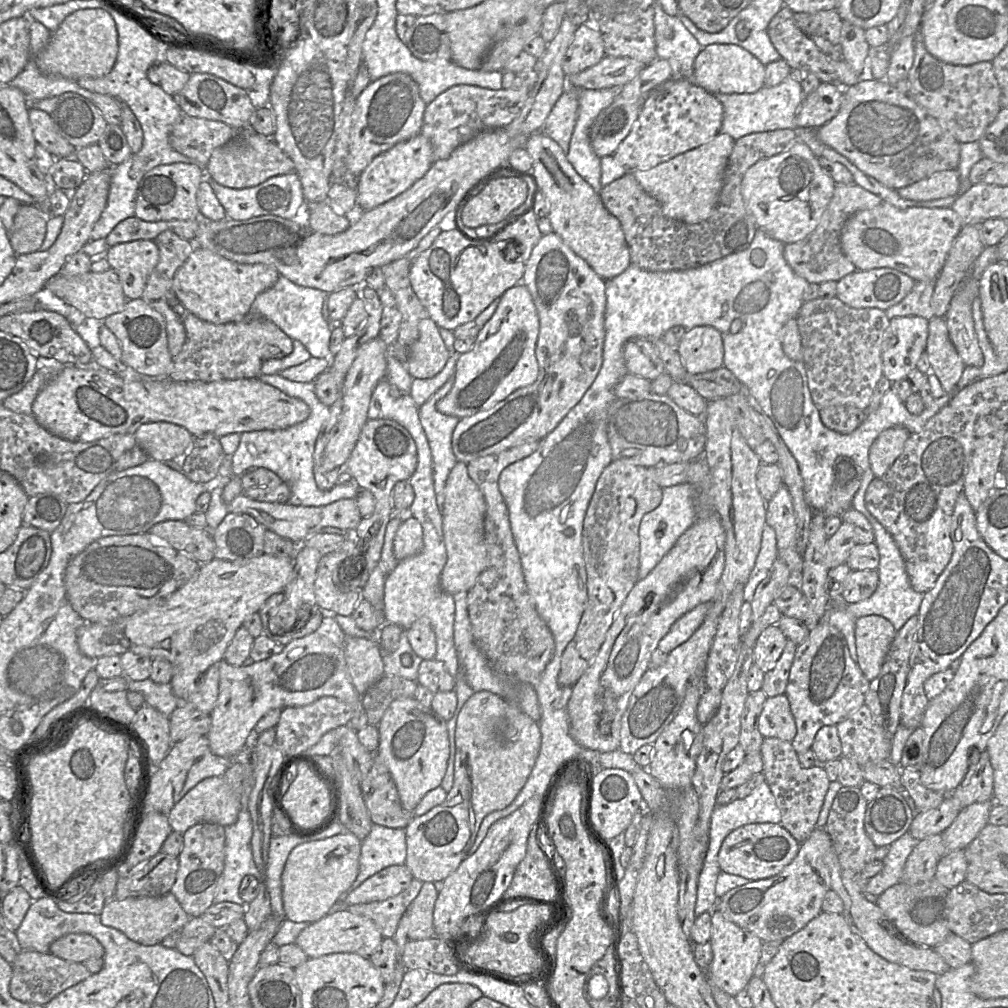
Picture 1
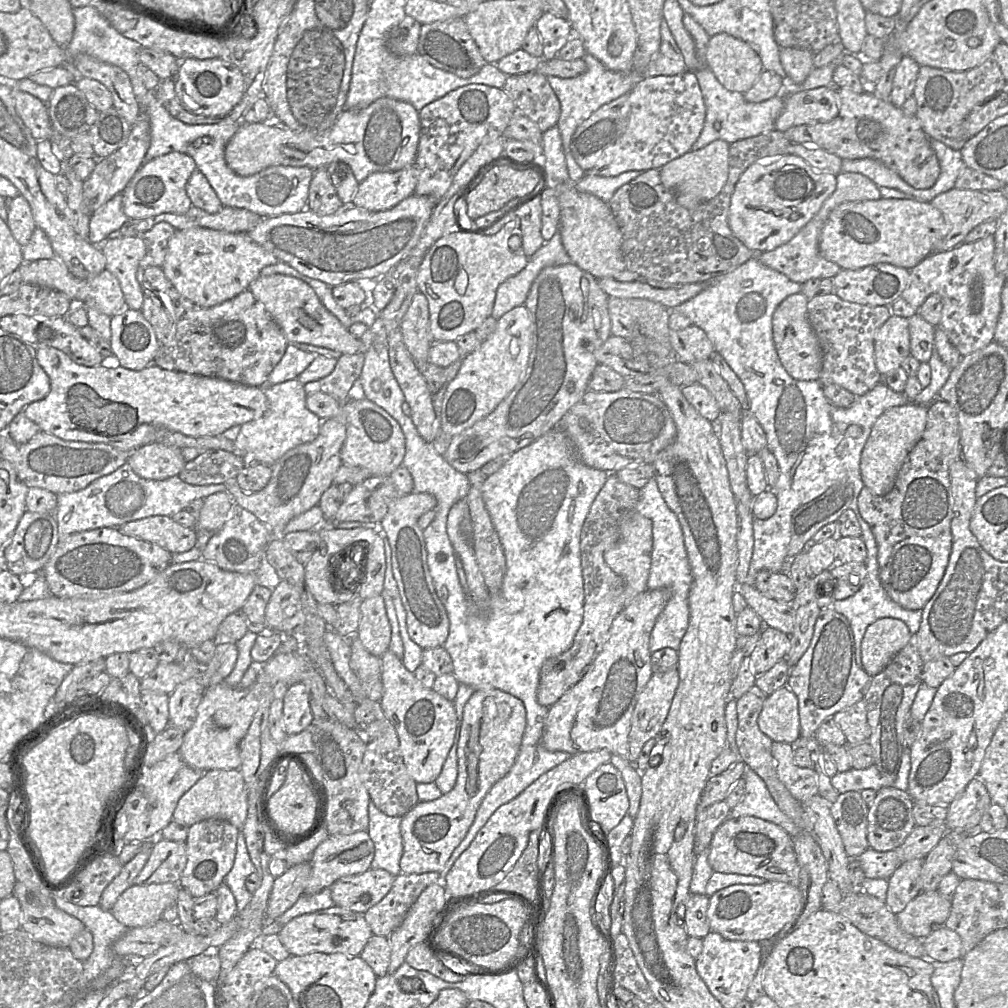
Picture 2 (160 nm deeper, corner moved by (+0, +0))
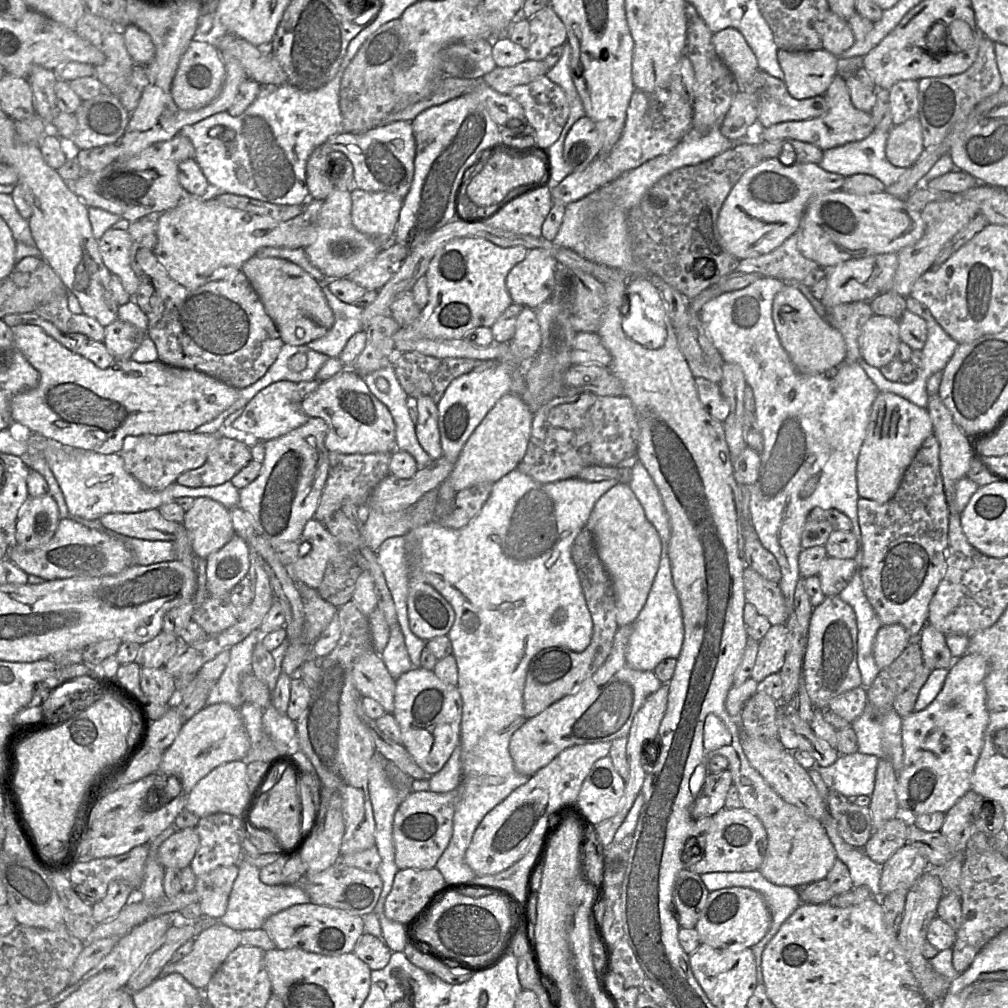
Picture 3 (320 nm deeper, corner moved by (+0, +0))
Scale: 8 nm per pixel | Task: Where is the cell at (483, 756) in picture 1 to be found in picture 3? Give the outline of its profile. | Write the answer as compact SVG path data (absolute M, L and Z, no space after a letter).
M458 787L446 793L412 792L400 804L393 822L395 863L399 870L431 869L446 850L452 837Z

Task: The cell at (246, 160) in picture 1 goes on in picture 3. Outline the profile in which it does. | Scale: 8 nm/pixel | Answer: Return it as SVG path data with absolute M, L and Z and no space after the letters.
M398 120L391 123L376 126L363 133L342 132L325 143L330 151L340 151L351 161L354 168L355 188L368 192L389 192L405 199L411 189L415 173L416 142L412 123Z

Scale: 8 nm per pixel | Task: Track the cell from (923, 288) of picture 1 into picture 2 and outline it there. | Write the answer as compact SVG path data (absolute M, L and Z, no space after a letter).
M989 235L972 243L961 243L947 251L931 253L909 270L909 278L904 291L890 305L891 313L908 319L918 314L919 308L928 296L939 294L943 300L943 309L938 326L944 330L950 342L962 357L986 347L994 340L995 329L1002 310L1001 293L1006 281L1006 278L999 275L995 270L994 250L995 237L994 235Z

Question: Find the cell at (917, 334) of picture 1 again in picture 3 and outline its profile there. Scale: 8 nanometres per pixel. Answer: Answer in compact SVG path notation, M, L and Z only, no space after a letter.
M873 315L859 336L861 357L870 366L880 369L895 359L900 342L899 320Z

